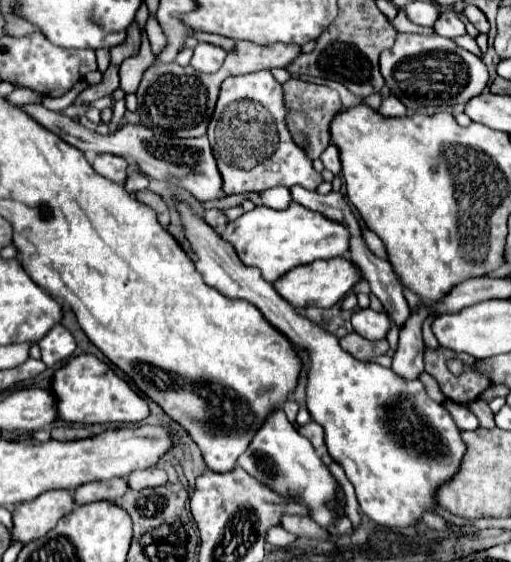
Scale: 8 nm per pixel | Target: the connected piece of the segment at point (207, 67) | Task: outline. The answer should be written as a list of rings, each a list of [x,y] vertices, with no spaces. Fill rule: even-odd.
[[[198,43],[194,47],[194,57],[190,65],[200,73],[216,73],[224,63],[224,59],[226,59],[226,51],[222,47],[210,43]]]

